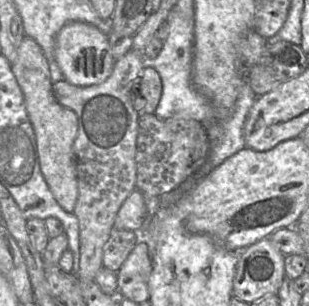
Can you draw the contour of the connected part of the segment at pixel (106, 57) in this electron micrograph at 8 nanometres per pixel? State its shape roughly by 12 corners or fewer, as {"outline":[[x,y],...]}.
{"outline":[[69,22],[55,39],[64,79],[104,82],[115,64],[108,36]]}

